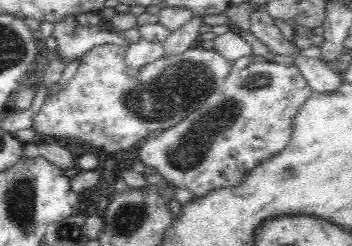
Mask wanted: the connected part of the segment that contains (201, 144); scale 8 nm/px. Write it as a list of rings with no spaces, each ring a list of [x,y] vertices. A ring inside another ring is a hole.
[[[266,61],[252,62],[252,65],[241,70],[232,68],[220,87],[212,91],[197,110],[180,123],[142,141],[138,146],[136,161],[155,168],[166,182],[178,188],[186,187],[196,197],[204,197],[218,188],[236,187],[248,175],[248,171],[268,161],[288,145],[292,137],[291,121],[312,92],[302,72],[294,64]]]

